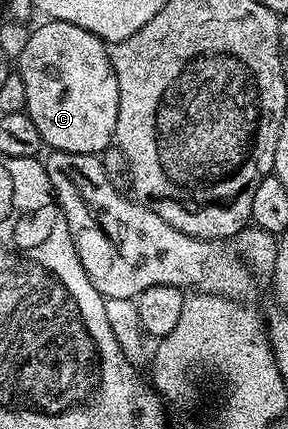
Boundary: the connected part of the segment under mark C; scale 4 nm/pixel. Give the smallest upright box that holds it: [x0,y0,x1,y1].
[16,20,120,155]

